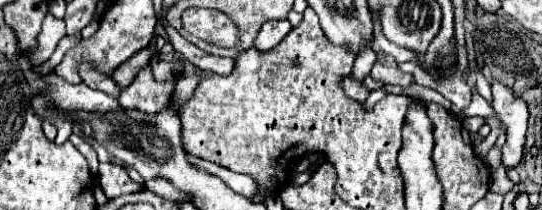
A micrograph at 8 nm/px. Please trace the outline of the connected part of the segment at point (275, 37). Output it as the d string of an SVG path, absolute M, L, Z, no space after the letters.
M274 21L274 23L266 23L260 29L255 41L254 46L260 51L270 51L274 49L288 33L290 33L292 25L290 21Z

